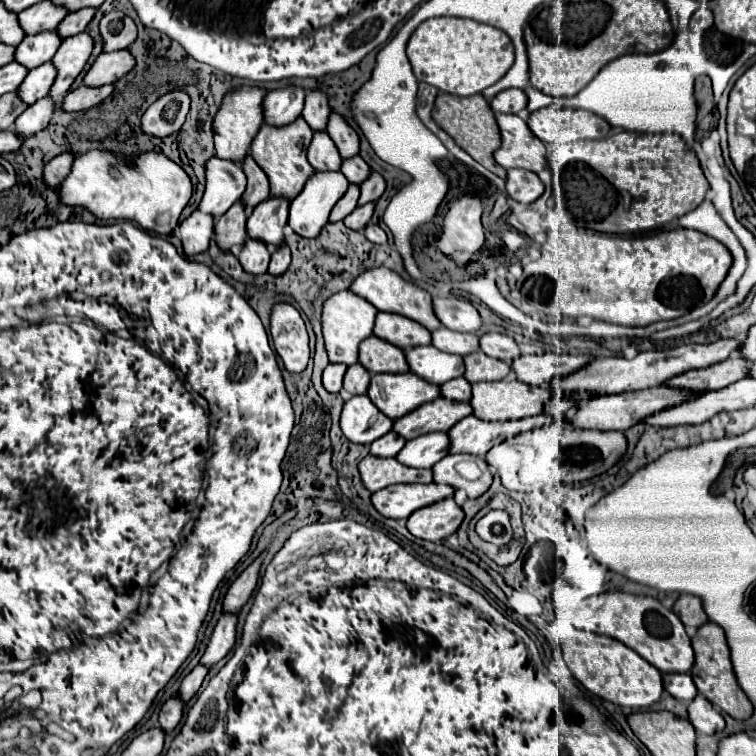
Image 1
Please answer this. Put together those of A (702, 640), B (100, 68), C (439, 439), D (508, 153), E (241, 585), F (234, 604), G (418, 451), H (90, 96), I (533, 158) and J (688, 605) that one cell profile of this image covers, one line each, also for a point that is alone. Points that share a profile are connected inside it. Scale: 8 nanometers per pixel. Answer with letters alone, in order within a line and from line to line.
A
B
C G
D I
E F
H
J

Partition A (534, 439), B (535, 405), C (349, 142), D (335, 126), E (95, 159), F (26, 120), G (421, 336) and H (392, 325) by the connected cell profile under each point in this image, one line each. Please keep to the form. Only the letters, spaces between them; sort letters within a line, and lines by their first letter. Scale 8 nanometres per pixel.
A
B
C D
E
F
G H

